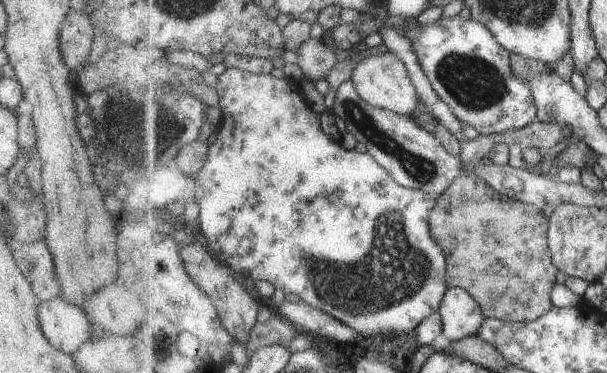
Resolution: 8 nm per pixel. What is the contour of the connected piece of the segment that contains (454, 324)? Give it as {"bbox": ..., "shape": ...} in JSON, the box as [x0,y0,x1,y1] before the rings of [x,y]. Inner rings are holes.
{"bbox":[438,288,486,342],"shape":[[[461,288],[447,290],[438,312],[443,318],[443,334],[450,342],[477,334],[486,319],[481,305]]]}

